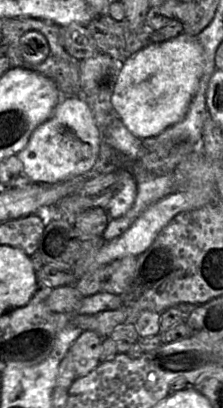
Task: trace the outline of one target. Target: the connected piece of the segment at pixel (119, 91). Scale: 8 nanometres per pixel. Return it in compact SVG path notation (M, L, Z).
M183 33L164 42L150 43L121 63L116 74L111 77L111 101L116 114L128 131L143 140L156 137L168 127L180 122L197 90L203 61L203 49L197 36Z

